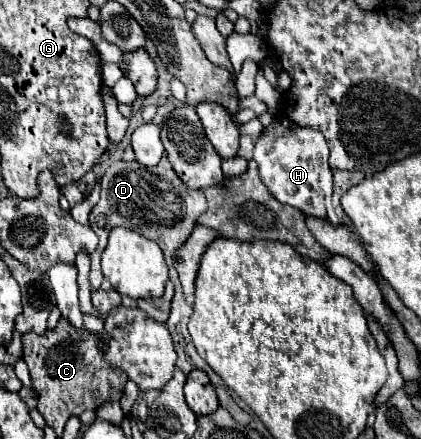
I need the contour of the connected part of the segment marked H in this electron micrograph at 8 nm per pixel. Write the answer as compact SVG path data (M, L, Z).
M276 117L254 145L254 161L268 193L282 205L290 205L302 211L306 217L326 219L324 199L332 195L332 169L328 165L328 145L320 131L312 127L300 127L286 117Z

